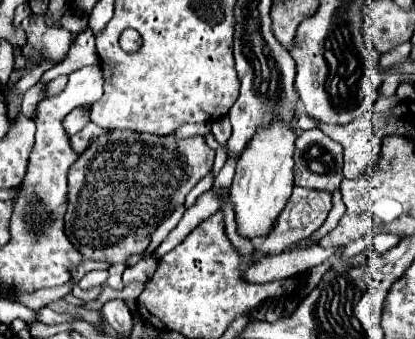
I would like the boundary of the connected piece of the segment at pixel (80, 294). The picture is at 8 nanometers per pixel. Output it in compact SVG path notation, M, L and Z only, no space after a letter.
M78 284L73 287L72 293L78 297L79 299L83 300L84 302L87 301L95 301L99 298L101 294L102 286L94 287L93 289L89 290L82 290Z

